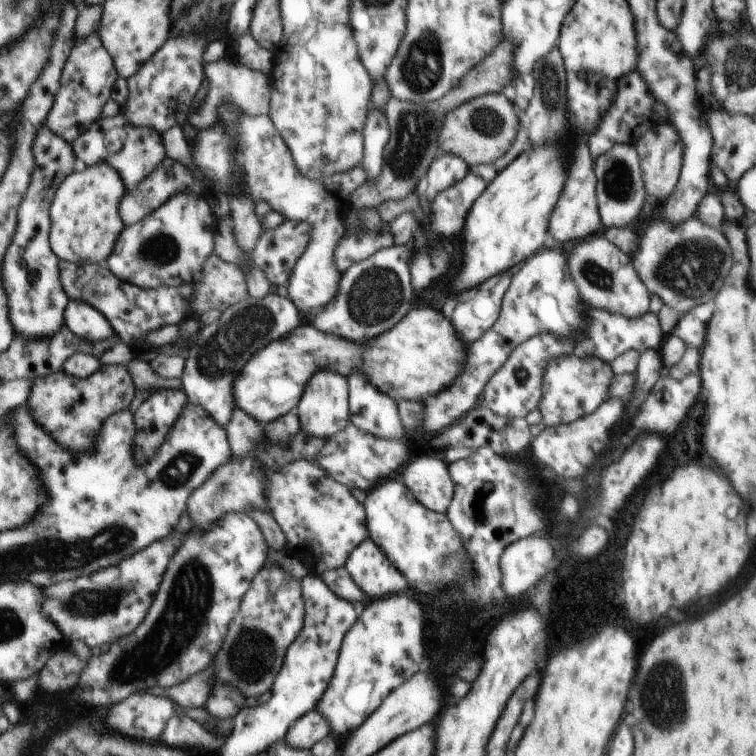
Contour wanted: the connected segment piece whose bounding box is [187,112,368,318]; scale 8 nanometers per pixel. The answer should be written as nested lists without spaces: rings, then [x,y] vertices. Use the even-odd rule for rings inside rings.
[[[244,112],[238,116],[236,136],[228,134],[216,121],[210,128],[200,129],[198,136],[187,144],[194,164],[222,191],[236,194],[234,190],[238,188],[238,194],[248,196],[252,202],[262,200],[272,210],[282,212],[286,219],[308,222],[312,226],[310,244],[292,269],[287,284],[288,297],[304,318],[314,316],[328,306],[338,292],[341,279],[334,266],[334,251],[342,236],[348,233],[344,216],[352,209],[351,195],[368,182],[364,164],[320,180],[310,180],[298,172],[288,145],[270,117],[248,116]]]

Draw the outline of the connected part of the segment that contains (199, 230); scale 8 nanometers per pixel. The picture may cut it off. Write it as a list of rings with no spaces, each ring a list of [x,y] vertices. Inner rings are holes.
[[[178,192],[140,222],[124,227],[105,264],[120,280],[144,289],[190,284],[214,250],[217,220],[204,196]]]

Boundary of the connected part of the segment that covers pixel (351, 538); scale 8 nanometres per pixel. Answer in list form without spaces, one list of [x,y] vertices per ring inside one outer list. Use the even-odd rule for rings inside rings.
[[[298,460],[282,470],[270,472],[266,476],[264,496],[272,518],[286,537],[285,550],[297,557],[308,573],[321,575],[326,570],[344,567],[354,548],[369,537],[364,505],[347,486],[328,476],[315,460]]]

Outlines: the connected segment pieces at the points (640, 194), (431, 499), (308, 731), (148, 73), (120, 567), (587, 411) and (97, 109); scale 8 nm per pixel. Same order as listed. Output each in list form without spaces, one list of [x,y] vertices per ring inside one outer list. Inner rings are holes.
[[[614,144],[608,152],[596,158],[594,164],[596,164],[594,174],[598,180],[596,198],[598,198],[598,212],[600,212],[602,224],[607,228],[612,226],[624,228],[626,224],[630,224],[634,218],[640,216],[644,196],[646,196],[637,150],[633,145]]]
[[[420,456],[400,470],[398,476],[425,509],[446,514],[454,492],[447,465],[440,458]]]
[[[314,709],[301,716],[290,726],[284,742],[297,750],[311,750],[316,742],[331,735],[328,720]]]
[[[170,29],[168,40],[162,45],[162,48],[145,62],[134,76],[127,78],[128,82],[128,100],[126,104],[120,108],[120,118],[124,123],[130,126],[144,127],[157,133],[166,132],[172,126],[183,126],[186,124],[186,118],[190,114],[192,108],[192,100],[198,94],[202,80],[204,80],[204,50],[206,50],[208,38],[200,38],[200,34],[190,34],[190,36],[178,36],[174,34],[174,29]]]
[[[180,532],[154,541],[121,560],[116,566],[94,572],[94,575],[66,579],[42,589],[42,614],[56,624],[56,628],[68,638],[78,639],[89,648],[112,644],[132,634],[146,618],[154,597],[160,588],[170,558],[182,544]]]
[[[562,354],[552,358],[543,374],[543,394],[539,404],[543,423],[553,427],[594,414],[610,398],[608,388],[614,375],[612,366],[602,362],[598,356],[580,358],[575,354]]]
[[[98,32],[86,38],[75,38],[72,52],[62,70],[60,88],[56,92],[46,126],[69,143],[82,136],[96,120],[102,117],[102,108],[111,99],[112,86],[116,84],[118,77],[112,57],[104,48]]]

